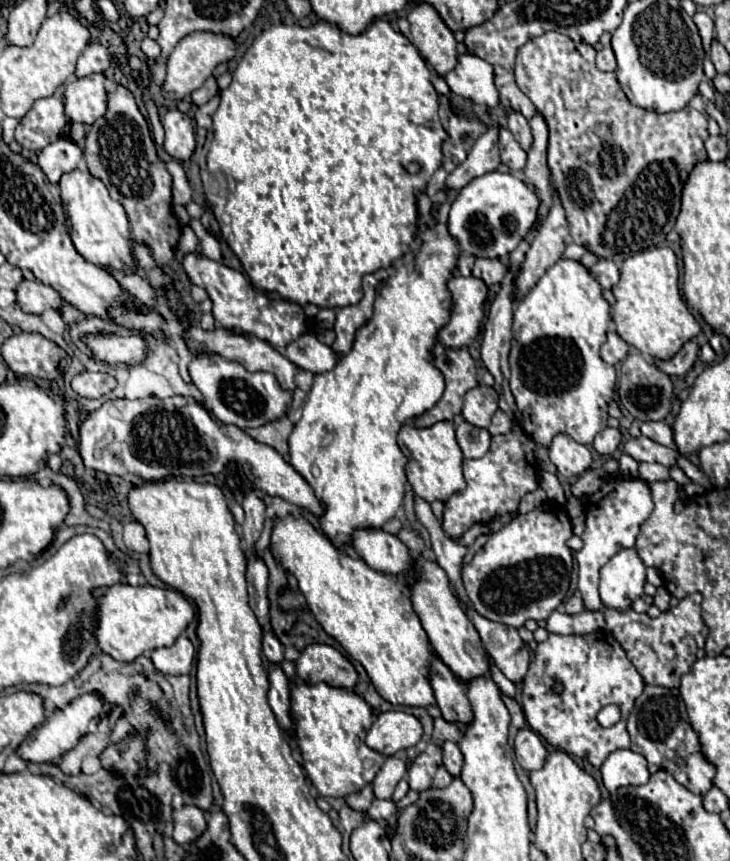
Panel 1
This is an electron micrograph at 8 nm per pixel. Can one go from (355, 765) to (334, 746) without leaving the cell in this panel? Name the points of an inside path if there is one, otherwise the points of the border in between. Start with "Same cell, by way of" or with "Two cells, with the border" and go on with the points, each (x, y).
Same cell, by way of (347, 757)

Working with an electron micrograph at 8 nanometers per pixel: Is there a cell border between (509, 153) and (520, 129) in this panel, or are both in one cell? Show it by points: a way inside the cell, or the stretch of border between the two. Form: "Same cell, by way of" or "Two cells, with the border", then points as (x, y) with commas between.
Two cells, with the border (506, 126), (512, 132), (512, 135), (514, 135), (515, 140), (518, 141), (518, 143), (522, 146), (522, 149), (525, 149), (528, 152)

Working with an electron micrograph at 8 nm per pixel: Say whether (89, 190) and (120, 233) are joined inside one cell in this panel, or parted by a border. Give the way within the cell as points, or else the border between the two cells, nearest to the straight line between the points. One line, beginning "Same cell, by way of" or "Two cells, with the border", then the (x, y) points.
Same cell, by way of (102, 215)

